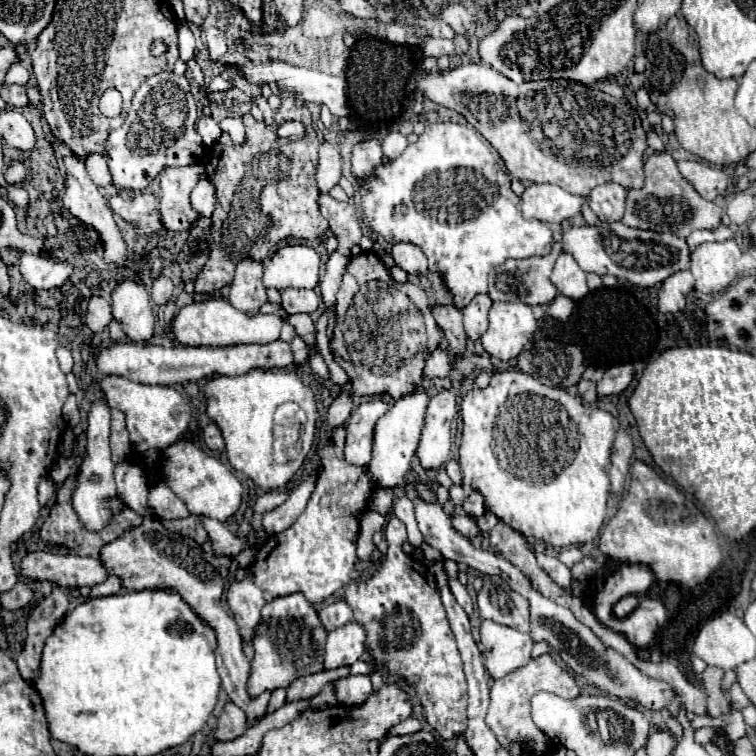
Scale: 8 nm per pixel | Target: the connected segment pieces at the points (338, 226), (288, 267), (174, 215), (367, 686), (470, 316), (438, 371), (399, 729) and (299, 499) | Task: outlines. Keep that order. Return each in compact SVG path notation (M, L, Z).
M322 194L320 200L320 212L330 222L330 232L338 240L338 252L346 258L350 258L352 246L356 246L362 238L360 220L350 202L338 202L328 194Z
M282 246L264 268L264 288L316 288L320 256L310 246Z
M190 164L180 168L166 168L160 178L158 198L164 226L174 232L188 230L198 214L190 206L190 192L204 178L202 164Z
M346 676L334 680L334 692L340 704L346 706L356 706L362 704L368 694L372 692L372 682L370 676Z
M478 294L464 310L464 328L470 340L478 340L486 328L488 328L488 312L490 312L492 300L488 294Z
M440 348L434 350L434 352L430 354L430 358L426 360L424 376L426 376L428 380L448 376L448 370L450 370L448 362L450 362L450 354L448 354L448 352L444 352L444 350L440 350Z
M408 718L408 720L404 720L402 724L394 726L394 728L390 730L390 736L404 736L404 734L414 734L414 732L418 732L418 730L422 730L422 722L420 722L418 718Z
M310 474L296 490L292 490L284 504L280 504L278 508L264 514L262 524L264 524L266 532L268 534L280 534L286 528L290 528L296 522L296 518L304 512L312 490L314 490L314 474Z

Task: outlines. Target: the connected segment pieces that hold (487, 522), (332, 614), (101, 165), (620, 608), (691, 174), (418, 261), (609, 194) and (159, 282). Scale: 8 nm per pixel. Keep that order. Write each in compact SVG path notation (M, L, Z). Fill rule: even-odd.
M486 510L482 516L476 516L474 520L476 520L476 524L478 524L478 528L480 528L480 534L482 534L482 536L490 534L490 530L494 528L494 524L498 524L498 518L496 518L490 510Z
M336 600L334 604L328 604L324 606L320 612L318 612L324 628L328 632L332 632L334 628L340 628L348 622L352 622L352 608L344 602L344 600Z
M92 154L92 156L88 158L88 162L86 162L86 170L88 170L90 178L94 180L94 184L96 184L98 188L104 188L104 186L110 186L110 184L112 184L108 164L106 164L106 160L104 160L102 156Z
M624 596L616 606L614 606L614 614L618 618L628 616L632 610L638 606L638 596Z
M678 162L678 170L696 188L696 192L710 202L722 196L728 188L728 176L720 168L700 162Z
M408 242L394 244L390 254L392 254L396 266L406 270L408 274L424 274L428 270L426 254L416 244L408 244Z
M616 182L600 184L588 196L590 208L602 222L620 220L624 214L624 202L626 202L626 188Z
M158 276L158 278L154 280L154 286L152 286L152 300L154 300L158 306L166 304L166 302L172 298L172 290L174 290L172 280L166 278L166 276Z

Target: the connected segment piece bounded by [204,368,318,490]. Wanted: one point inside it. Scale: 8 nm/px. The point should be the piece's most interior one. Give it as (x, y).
(242, 406)

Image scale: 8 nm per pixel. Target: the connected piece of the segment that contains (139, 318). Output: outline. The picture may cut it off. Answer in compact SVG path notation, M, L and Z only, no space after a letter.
M128 278L112 294L112 314L124 324L124 332L134 342L148 342L154 332L150 296L140 278Z

